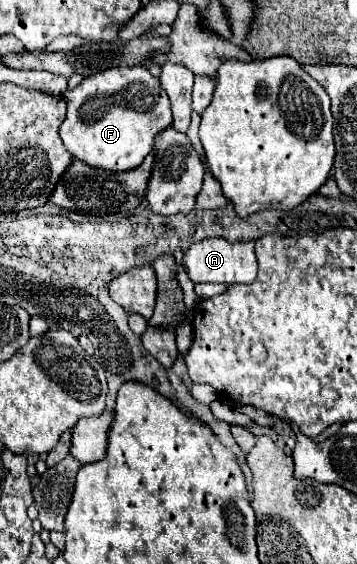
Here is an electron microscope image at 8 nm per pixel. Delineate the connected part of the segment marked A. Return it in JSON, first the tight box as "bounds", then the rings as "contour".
{"bounds":[182,237,258,283],"contour":[[[222,237],[204,239],[196,245],[192,245],[182,265],[192,279],[192,283],[252,283],[258,273],[258,263],[254,255],[254,241],[242,241],[242,243],[230,243]]]}

